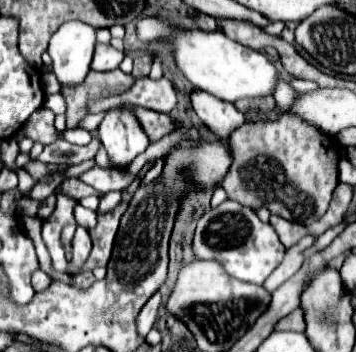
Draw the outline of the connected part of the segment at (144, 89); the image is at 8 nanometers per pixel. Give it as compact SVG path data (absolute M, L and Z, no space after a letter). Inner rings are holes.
M161 76L159 80L143 78L143 80L137 80L131 86L131 90L127 90L121 96L111 96L101 102L89 104L89 112L95 114L101 110L109 110L109 108L119 106L121 102L131 102L133 106L169 114L177 106L177 96L175 96L175 86L171 84L169 78L165 78L165 76Z

